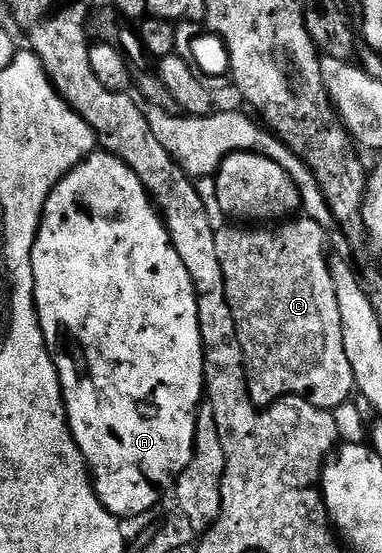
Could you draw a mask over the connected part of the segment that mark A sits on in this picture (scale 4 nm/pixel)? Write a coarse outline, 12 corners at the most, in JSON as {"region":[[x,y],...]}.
{"region":[[89,155],[32,250],[38,321],[121,521],[190,465],[196,290]]}

